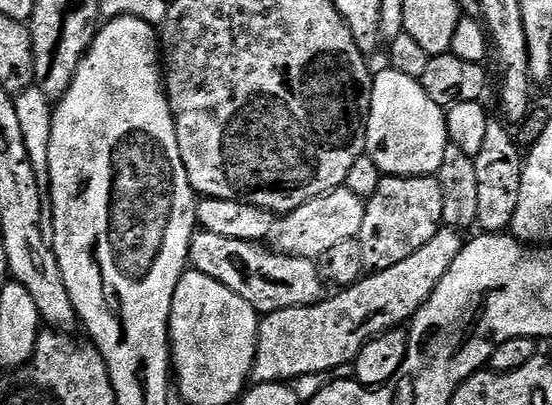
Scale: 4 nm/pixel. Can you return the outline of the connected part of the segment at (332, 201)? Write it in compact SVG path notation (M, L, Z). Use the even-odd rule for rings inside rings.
M347 186L336 187L319 197L311 197L299 209L280 216L278 225L271 235L271 243L283 255L303 257L317 260L331 245L339 245L339 241L351 241L363 229L366 200L359 197L359 193L351 193Z

